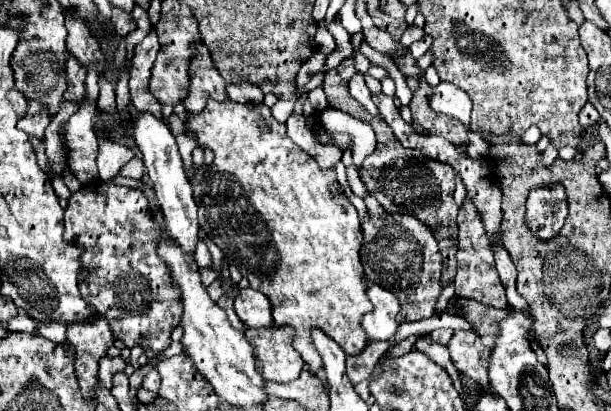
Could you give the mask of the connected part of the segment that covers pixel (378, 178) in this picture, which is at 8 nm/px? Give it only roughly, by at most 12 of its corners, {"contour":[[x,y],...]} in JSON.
{"contour":[[336,81],[328,107],[378,133],[360,179],[390,213],[432,227],[444,259],[456,273],[454,169],[404,149]]}

